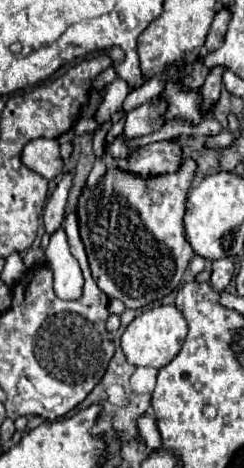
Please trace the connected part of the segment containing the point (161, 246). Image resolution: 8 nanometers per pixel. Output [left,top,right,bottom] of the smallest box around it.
[78,159,196,309]

